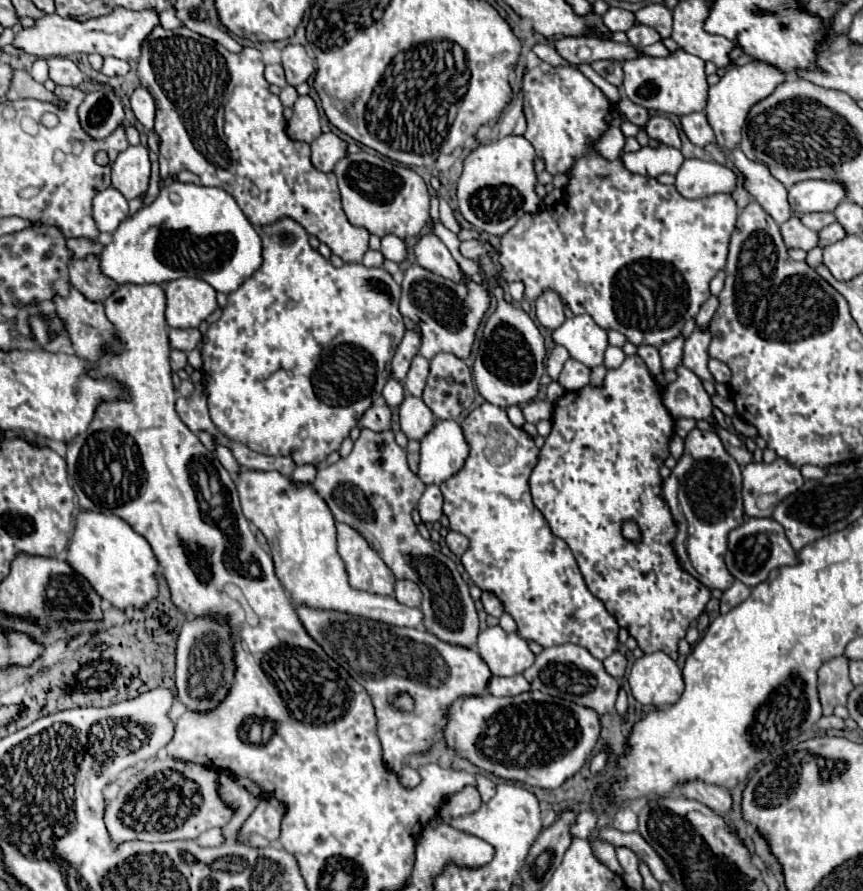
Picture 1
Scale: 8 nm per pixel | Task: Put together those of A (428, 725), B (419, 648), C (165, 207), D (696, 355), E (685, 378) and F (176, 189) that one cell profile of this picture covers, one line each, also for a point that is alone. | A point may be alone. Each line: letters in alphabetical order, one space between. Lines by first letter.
A B
C F
D
E

